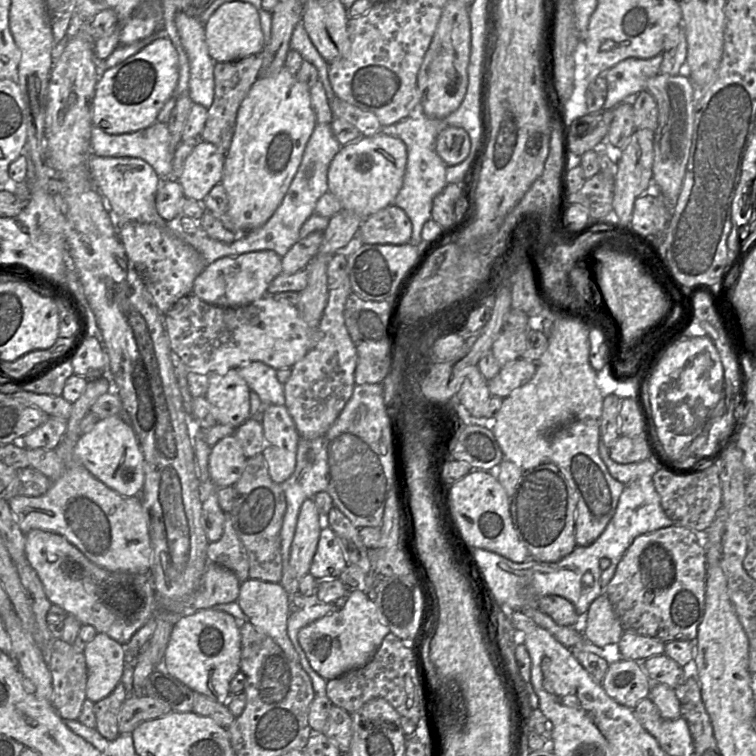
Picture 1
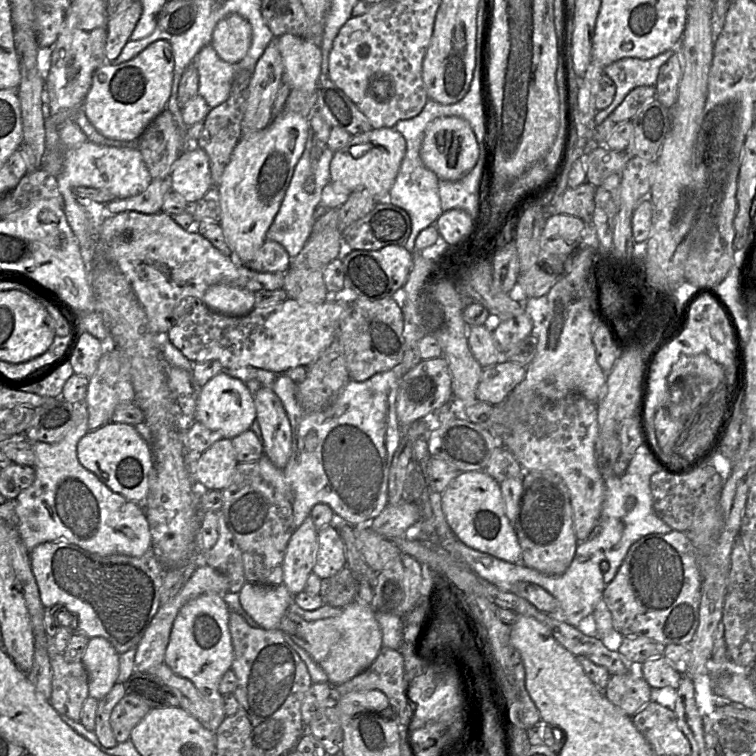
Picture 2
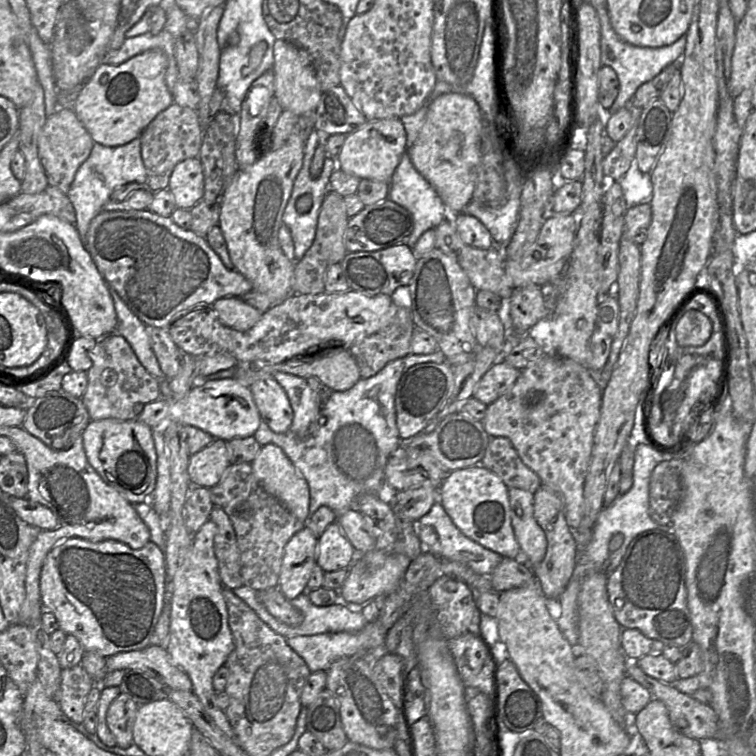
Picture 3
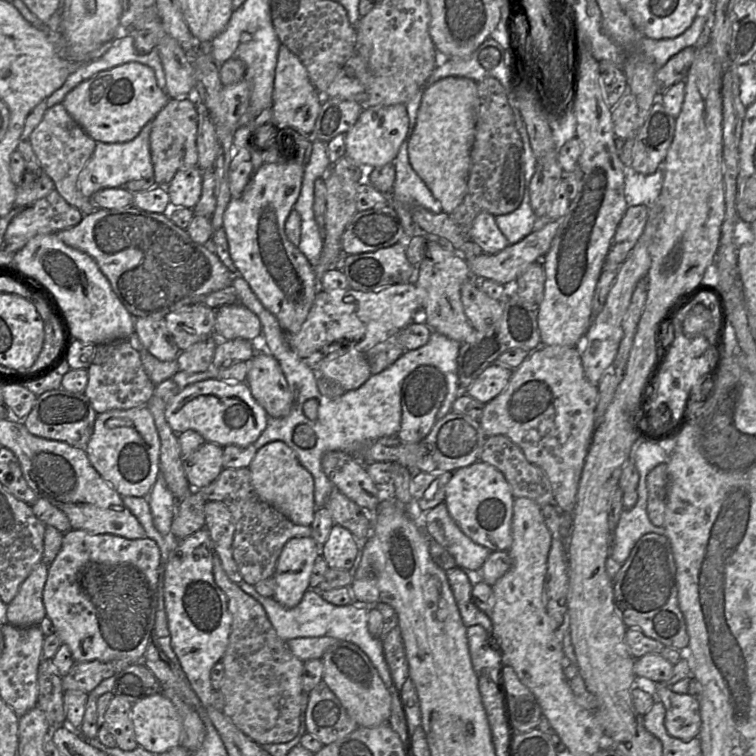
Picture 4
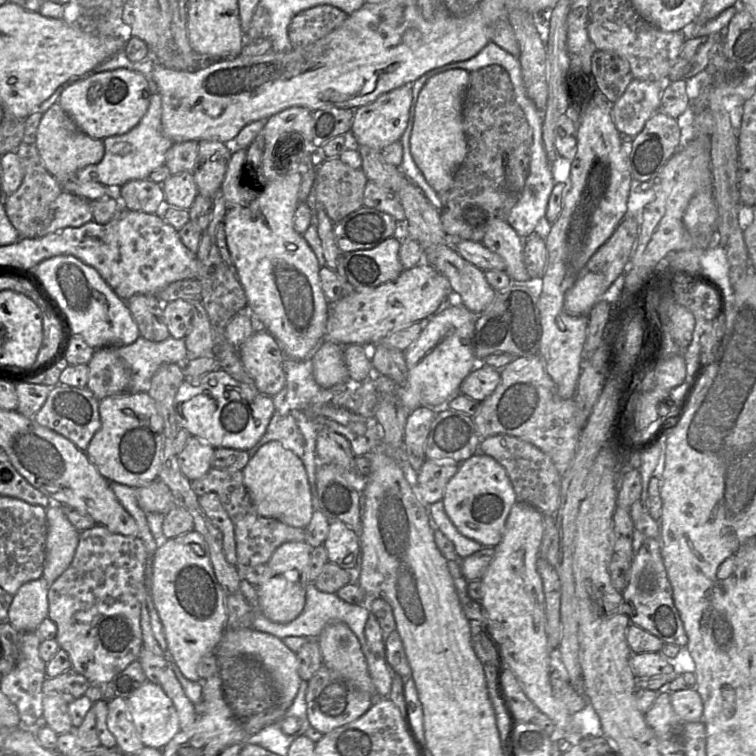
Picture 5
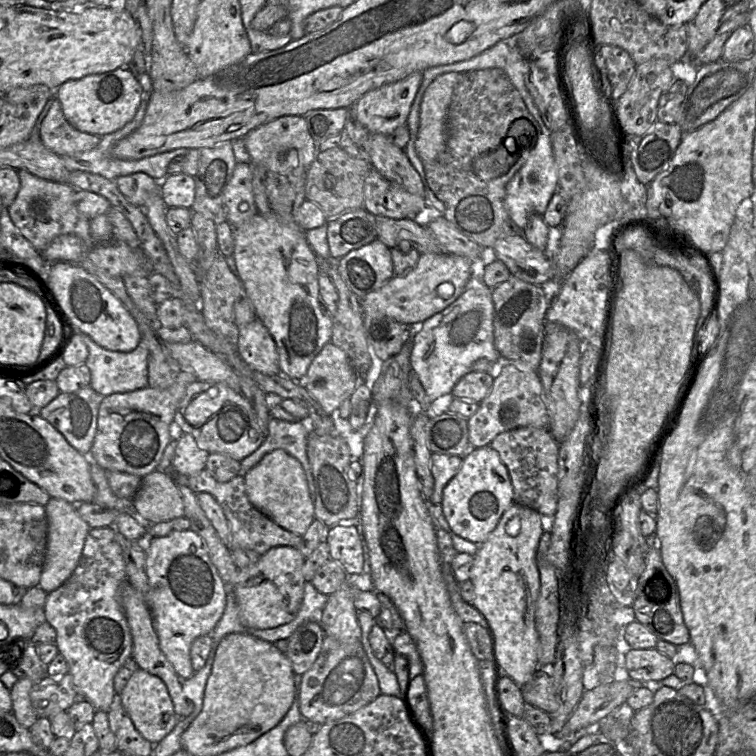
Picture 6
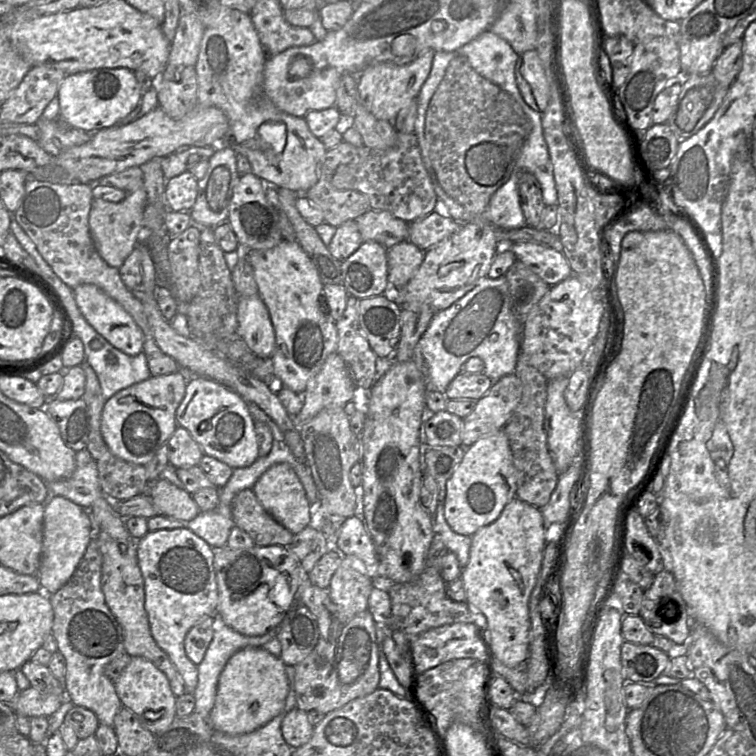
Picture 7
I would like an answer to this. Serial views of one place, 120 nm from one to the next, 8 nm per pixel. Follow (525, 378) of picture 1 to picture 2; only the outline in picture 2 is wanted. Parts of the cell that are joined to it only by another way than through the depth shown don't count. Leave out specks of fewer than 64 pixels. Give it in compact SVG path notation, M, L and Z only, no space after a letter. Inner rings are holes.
M499 361L484 368L476 389L476 399L491 405L502 403L525 378L526 367L513 361Z

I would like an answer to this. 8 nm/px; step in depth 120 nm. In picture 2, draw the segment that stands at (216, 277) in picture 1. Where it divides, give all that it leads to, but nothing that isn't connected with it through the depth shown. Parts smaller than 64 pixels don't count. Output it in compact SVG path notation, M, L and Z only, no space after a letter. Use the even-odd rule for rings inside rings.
M265 240L252 261L246 265L257 272L286 273L291 265L286 249L278 242ZM214 284L207 289L202 302L219 313L244 316L255 308L255 293L226 284Z

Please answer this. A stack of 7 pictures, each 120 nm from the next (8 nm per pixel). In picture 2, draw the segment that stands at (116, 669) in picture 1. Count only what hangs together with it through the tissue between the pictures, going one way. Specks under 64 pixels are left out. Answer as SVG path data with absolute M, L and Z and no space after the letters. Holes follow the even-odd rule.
M102 637L88 640L82 664L88 673L88 695L101 700L117 683L119 656L113 645Z

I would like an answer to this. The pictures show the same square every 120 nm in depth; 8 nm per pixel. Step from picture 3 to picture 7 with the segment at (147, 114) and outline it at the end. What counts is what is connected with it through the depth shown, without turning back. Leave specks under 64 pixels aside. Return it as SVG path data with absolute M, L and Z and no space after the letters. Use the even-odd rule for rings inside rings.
M127 68L93 69L67 75L60 83L59 99L62 122L71 128L98 132L124 119L140 103L142 92L134 73Z

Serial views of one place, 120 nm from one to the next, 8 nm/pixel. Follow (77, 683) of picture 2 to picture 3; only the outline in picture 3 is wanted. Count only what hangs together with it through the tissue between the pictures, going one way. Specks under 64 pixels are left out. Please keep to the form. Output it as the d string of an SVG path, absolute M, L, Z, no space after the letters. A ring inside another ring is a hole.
M81 665L62 669L57 702L64 716L81 724L88 693L95 686Z

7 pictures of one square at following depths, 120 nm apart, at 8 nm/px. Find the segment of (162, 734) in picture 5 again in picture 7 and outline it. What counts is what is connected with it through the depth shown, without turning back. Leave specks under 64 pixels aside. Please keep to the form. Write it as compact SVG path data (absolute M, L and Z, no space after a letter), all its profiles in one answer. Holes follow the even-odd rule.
M132 657L129 664L114 682L114 686L122 705L133 712L139 718L142 726L153 735L165 731L177 717L177 697L171 691L166 675L151 661L143 657ZM160 710L165 711L163 716L153 721L146 720L145 712L152 711L160 714Z

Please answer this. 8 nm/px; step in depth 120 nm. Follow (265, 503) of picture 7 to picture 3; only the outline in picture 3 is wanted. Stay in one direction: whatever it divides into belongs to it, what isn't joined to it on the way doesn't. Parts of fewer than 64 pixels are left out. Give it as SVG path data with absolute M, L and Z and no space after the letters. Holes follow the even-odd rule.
M274 444L263 445L251 465L261 487L299 520L307 521L310 502L307 481L283 450Z

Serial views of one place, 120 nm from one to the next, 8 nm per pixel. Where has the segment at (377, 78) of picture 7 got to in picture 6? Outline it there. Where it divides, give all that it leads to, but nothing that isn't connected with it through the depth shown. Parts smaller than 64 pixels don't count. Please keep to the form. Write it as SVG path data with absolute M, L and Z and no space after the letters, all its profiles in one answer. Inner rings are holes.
M413 72L404 79L372 89L350 108L369 133L390 135L397 127L406 124L422 74Z

